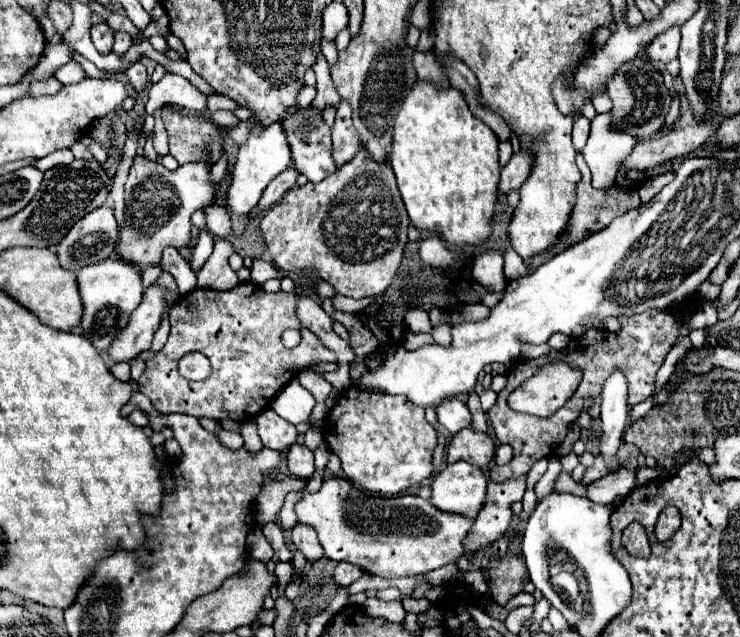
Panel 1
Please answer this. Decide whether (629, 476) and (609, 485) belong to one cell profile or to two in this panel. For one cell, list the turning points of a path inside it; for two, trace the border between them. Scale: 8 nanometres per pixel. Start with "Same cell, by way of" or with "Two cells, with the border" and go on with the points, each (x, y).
Same cell, by way of (620, 483)

